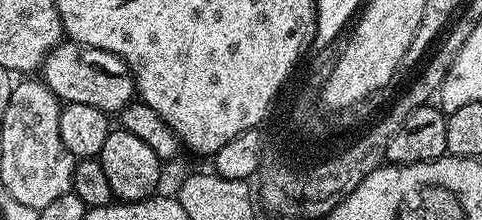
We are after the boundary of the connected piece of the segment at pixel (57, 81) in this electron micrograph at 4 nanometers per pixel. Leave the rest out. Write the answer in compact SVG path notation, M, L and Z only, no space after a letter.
M62 42L58 44L46 56L44 64L39 69L39 76L43 83L56 94L58 100L65 104L95 106L95 110L117 114L120 113L121 109L129 107L135 99L133 75L129 73L129 68L126 64L115 54L111 54L107 50L92 48L86 44L78 44L76 42Z

